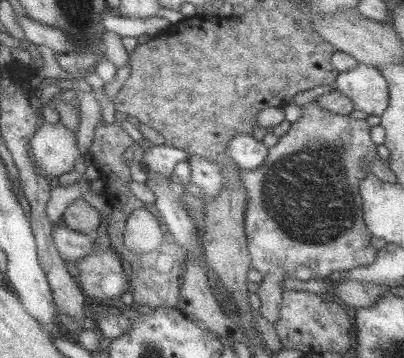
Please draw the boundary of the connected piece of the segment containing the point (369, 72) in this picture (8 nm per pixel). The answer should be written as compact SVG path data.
M358 64L354 69L339 72L335 90L354 104L354 109L380 117L388 107L388 86L375 67Z

